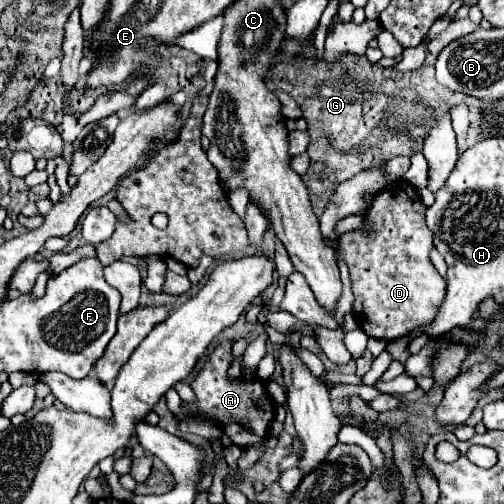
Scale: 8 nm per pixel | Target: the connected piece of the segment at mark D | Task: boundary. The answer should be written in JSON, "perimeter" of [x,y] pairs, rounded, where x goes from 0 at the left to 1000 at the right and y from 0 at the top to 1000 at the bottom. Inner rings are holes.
{"perimeter":[[[782,359],[762,379],[754,379],[726,427],[726,442],[738,454],[738,466],[726,470],[714,458],[694,458],[675,466],[675,510],[687,518],[698,550],[698,577],[702,577],[702,613],[698,625],[714,653],[742,673],[782,677],[810,665],[817,653],[853,641],[865,625],[865,609],[877,601],[885,585],[885,558],[861,534],[849,498],[861,490],[857,462],[841,442],[845,411],[829,395],[821,371],[806,359]]]}

